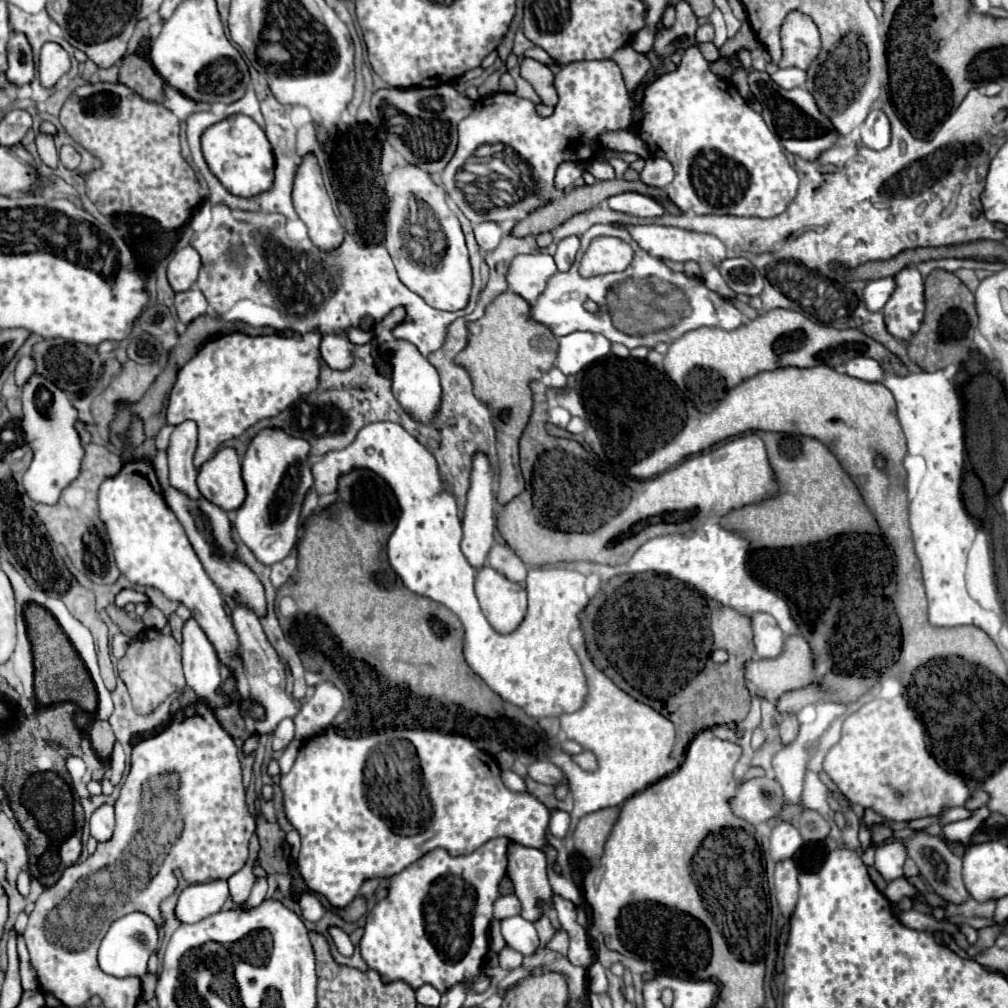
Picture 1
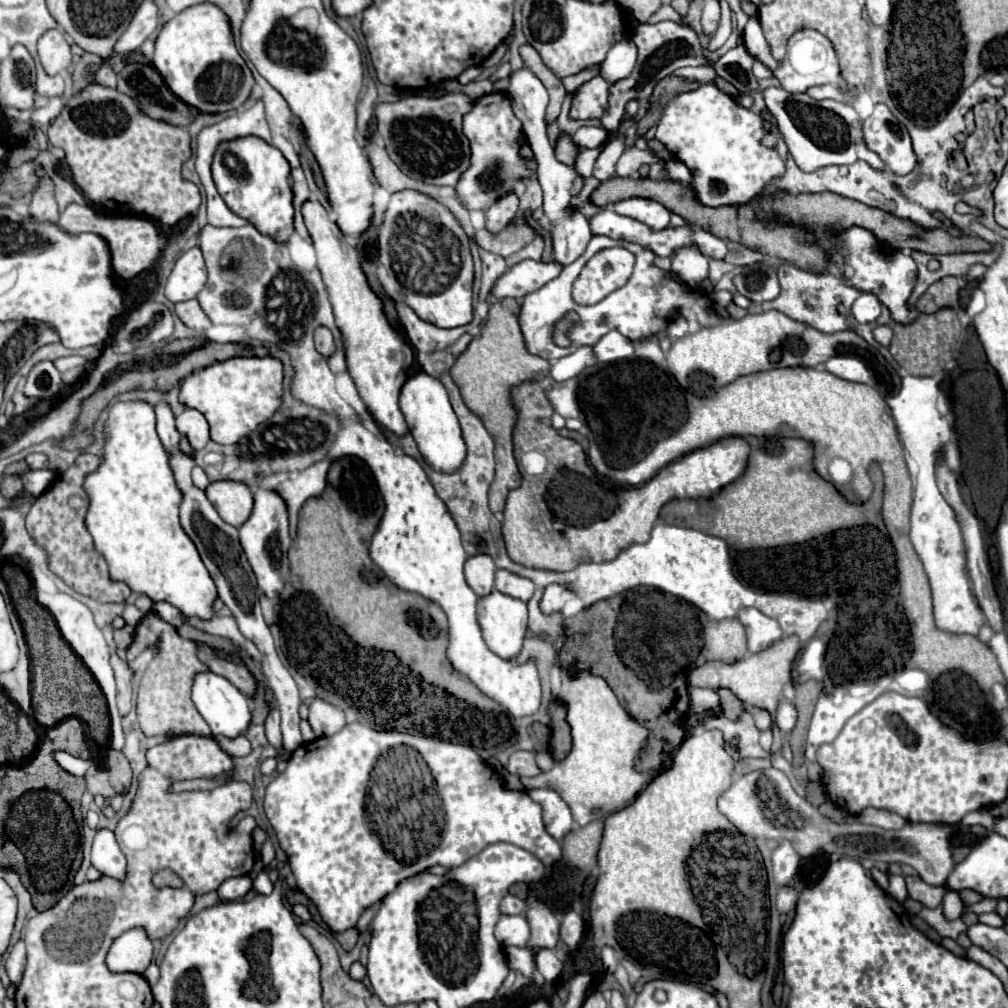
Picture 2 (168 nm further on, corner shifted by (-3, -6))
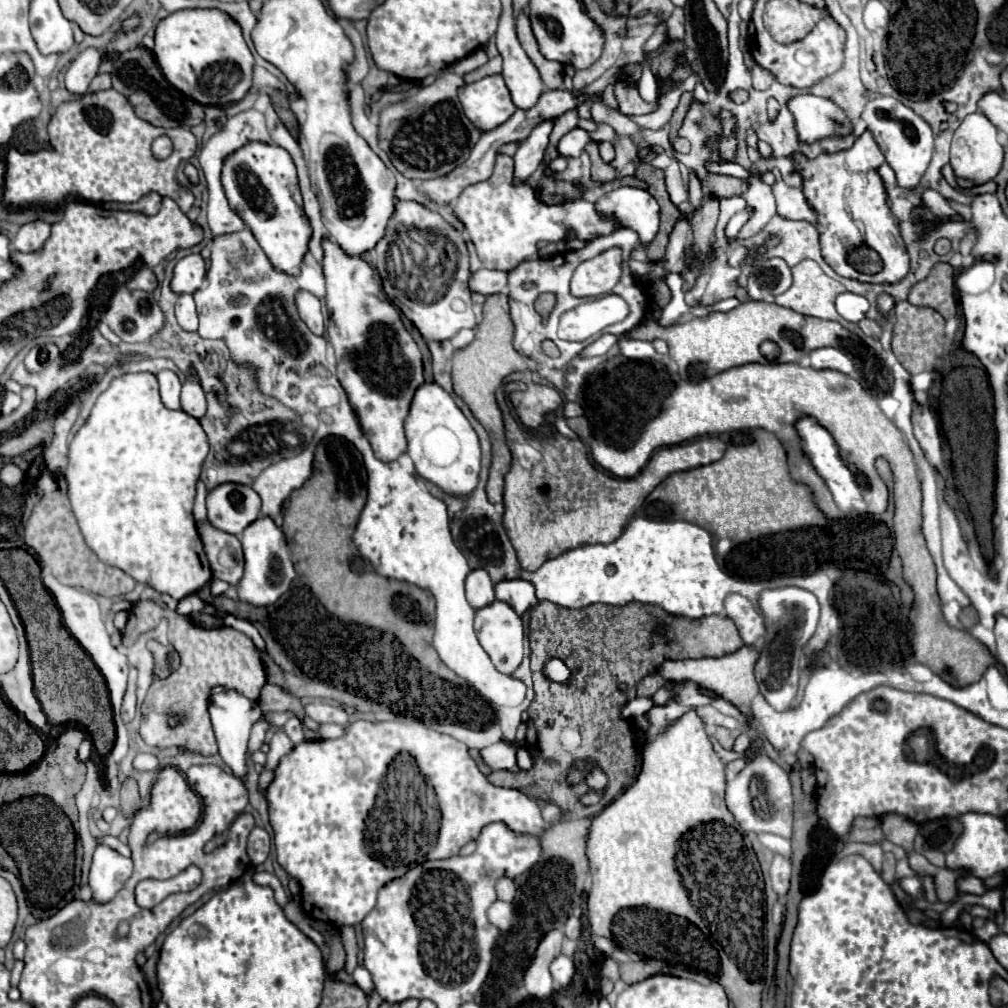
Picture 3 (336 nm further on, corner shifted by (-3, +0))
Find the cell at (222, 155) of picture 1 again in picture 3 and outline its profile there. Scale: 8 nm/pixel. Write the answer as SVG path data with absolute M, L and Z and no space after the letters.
M251 141L227 157L223 163L223 189L231 209L253 231L255 239L271 259L273 267L285 273L299 273L299 263L311 239L311 225L303 213L303 201L297 185L291 155L279 145Z

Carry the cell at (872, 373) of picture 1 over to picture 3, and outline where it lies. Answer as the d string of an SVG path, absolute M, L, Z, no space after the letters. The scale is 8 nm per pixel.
M823 347L809 353L809 365L815 369L835 369L841 373L855 371L855 363L849 355L835 347Z

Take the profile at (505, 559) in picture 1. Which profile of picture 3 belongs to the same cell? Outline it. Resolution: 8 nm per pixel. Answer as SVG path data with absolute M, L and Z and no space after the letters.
M515 579L515 581L499 581L495 585L497 599L509 603L519 615L523 615L537 599L535 599L535 587L531 581Z

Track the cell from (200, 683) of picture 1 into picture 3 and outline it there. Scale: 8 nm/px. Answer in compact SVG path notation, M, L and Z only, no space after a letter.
M217 685L215 689L211 689L209 715L211 715L211 723L215 729L217 743L219 743L219 755L233 769L235 777L243 777L247 771L247 765L245 765L245 761L247 761L247 739L249 739L251 727L261 719L259 705L255 701L243 697L235 689L223 689L221 685Z

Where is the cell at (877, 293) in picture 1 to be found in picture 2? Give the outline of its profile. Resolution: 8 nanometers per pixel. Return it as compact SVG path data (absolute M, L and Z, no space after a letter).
M861 293L859 299L851 305L851 315L857 319L857 323L873 323L881 313L881 303L871 293Z

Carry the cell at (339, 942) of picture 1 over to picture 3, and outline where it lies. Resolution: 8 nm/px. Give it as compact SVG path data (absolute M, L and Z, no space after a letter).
M357 967L355 971L353 971L353 979L355 979L355 983L369 995L371 991L373 991L373 981L371 981L371 975L369 975L369 971L365 969L365 967Z

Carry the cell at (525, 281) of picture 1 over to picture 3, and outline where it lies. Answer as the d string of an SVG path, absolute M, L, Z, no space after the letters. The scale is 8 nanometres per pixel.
M481 269L471 275L469 287L471 291L483 293L483 295L495 295L495 293L507 293L507 273L509 271L493 271L493 269Z

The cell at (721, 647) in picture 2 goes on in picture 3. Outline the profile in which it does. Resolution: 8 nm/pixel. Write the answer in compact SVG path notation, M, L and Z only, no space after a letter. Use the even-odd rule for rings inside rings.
M539 601L531 609L529 641L535 699L529 707L527 749L535 765L529 771L505 775L505 779L499 779L499 771L493 771L487 779L493 785L515 787L537 799L549 799L565 813L577 817L595 817L635 783L639 739L629 719L621 717L621 709L637 697L637 681L657 673L663 659L723 657L743 647L735 623L725 615L701 619L671 617L655 605L637 601L619 607L595 603L585 609L565 609L549 601ZM657 625L665 625L663 637L653 635ZM551 657L559 657L571 669L571 681L567 685L543 679L541 669ZM621 683L627 685L627 691L619 689ZM539 685L543 691L539 691ZM579 761L601 769L609 779L597 805L583 805L579 799L589 789L567 781L569 769Z

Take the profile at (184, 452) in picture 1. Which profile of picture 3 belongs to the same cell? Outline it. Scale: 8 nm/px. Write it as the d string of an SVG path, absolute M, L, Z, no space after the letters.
M191 375L187 377L187 381L183 383L183 391L181 391L181 411L185 411L187 415L201 419L203 413L207 411L207 403L205 403L205 393L199 385L199 381Z

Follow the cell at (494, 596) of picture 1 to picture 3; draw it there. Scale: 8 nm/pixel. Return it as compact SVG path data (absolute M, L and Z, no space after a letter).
M495 599L475 613L475 631L495 667L511 675L523 659L523 621L505 601Z

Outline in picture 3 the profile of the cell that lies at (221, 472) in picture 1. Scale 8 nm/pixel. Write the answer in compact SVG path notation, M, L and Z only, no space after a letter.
M217 485L207 493L207 519L227 533L239 535L259 515L259 495L247 485Z

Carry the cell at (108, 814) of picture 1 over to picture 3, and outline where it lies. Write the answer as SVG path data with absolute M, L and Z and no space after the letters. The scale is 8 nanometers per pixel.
M97 845L89 873L89 885L93 889L95 901L105 903L113 899L131 875L133 861L129 857L119 855L109 845Z

